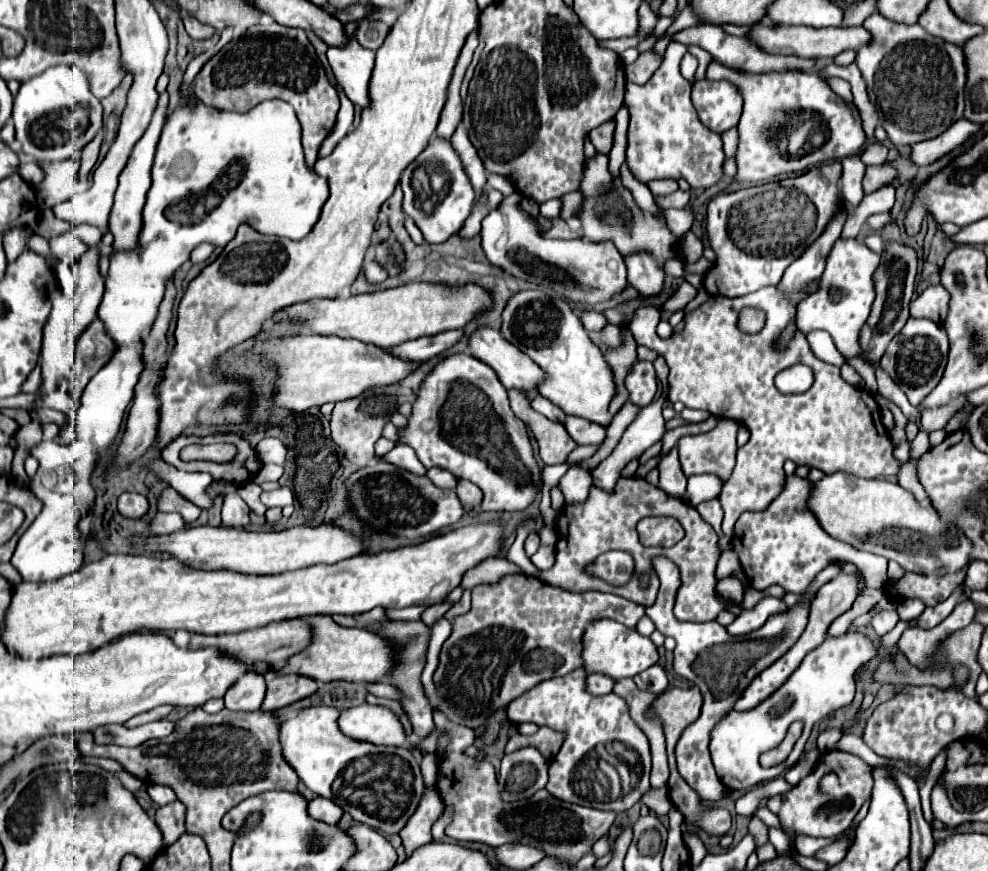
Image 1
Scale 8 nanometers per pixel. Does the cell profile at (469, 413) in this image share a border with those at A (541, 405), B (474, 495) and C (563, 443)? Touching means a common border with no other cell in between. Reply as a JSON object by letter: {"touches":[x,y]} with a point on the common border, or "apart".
{"A":"apart","B":{"touches":[477,486]},"C":{"touches":[513,411]}}

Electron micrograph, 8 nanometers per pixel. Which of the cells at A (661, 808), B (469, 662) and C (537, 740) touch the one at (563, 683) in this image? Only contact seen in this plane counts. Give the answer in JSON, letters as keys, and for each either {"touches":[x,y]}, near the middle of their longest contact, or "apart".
{"A":{"touches":[644,793]},"B":{"touches":[540,682]},"C":{"touches":[558,731]}}

